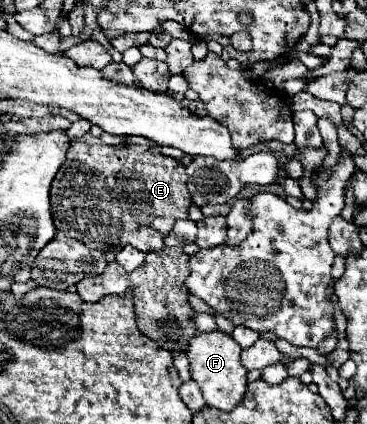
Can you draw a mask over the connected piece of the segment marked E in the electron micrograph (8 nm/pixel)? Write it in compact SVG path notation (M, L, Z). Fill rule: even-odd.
M86 135L84 141L74 141L68 147L66 153L66 161L62 163L62 167L58 169L54 181L52 181L52 189L50 189L50 203L52 203L52 217L54 217L54 225L56 229L68 233L70 237L82 241L84 245L88 245L90 249L98 249L98 251L112 251L118 253L124 245L132 245L138 251L158 251L162 249L162 239L168 235L168 231L172 229L176 219L186 219L188 215L188 207L192 205L190 193L186 189L186 171L184 165L180 161L176 161L174 157L168 155L160 155L154 151L138 151L136 147L124 147L124 149L114 149L108 147L108 151L104 151L104 147L98 149L100 139L90 139L92 135ZM98 173L106 175L106 179L102 179L98 183Z

